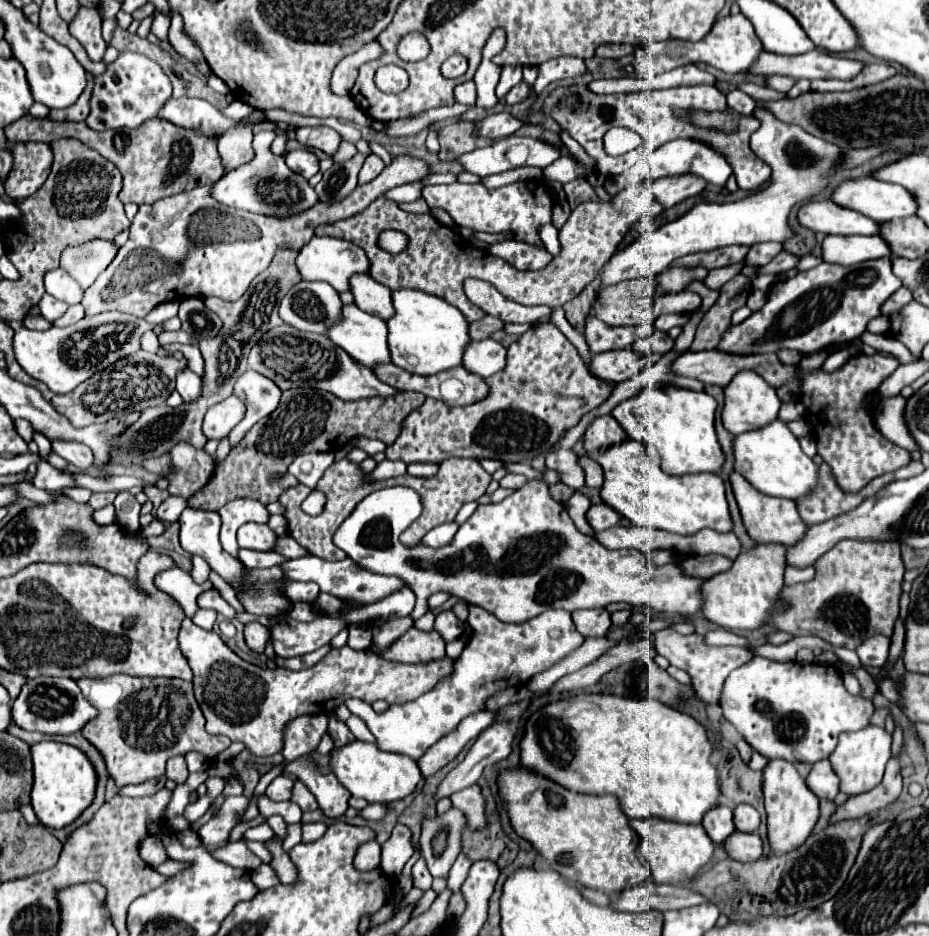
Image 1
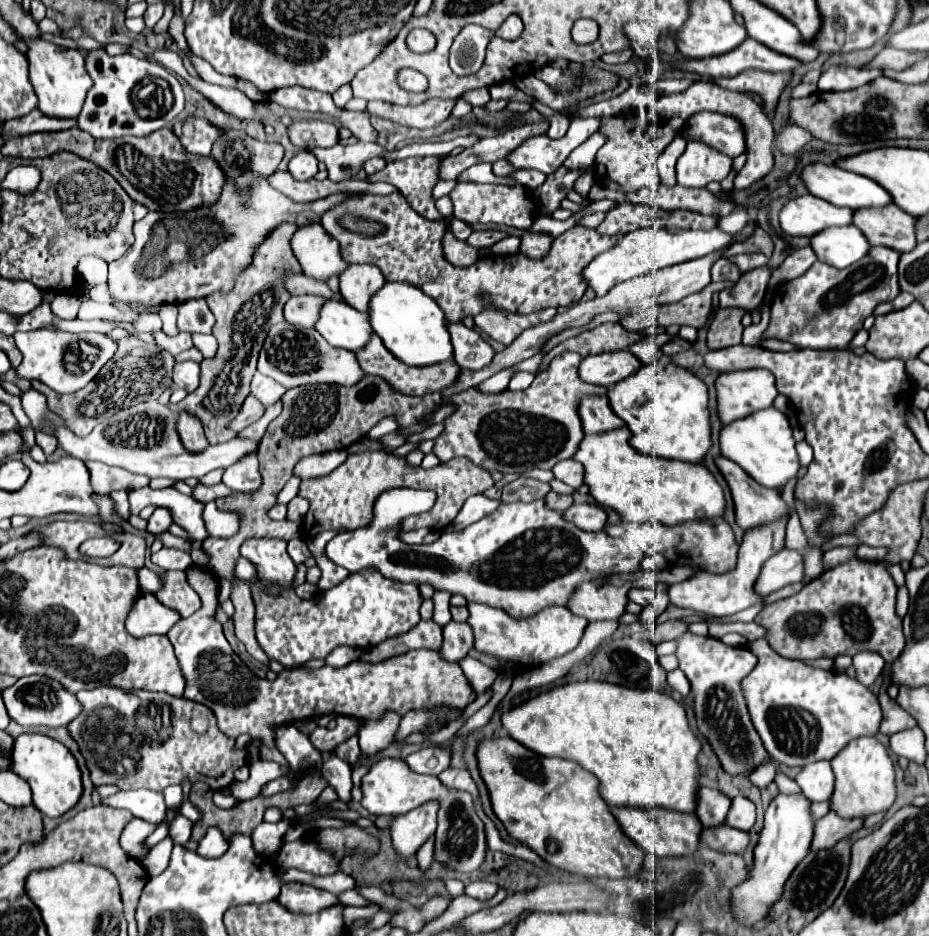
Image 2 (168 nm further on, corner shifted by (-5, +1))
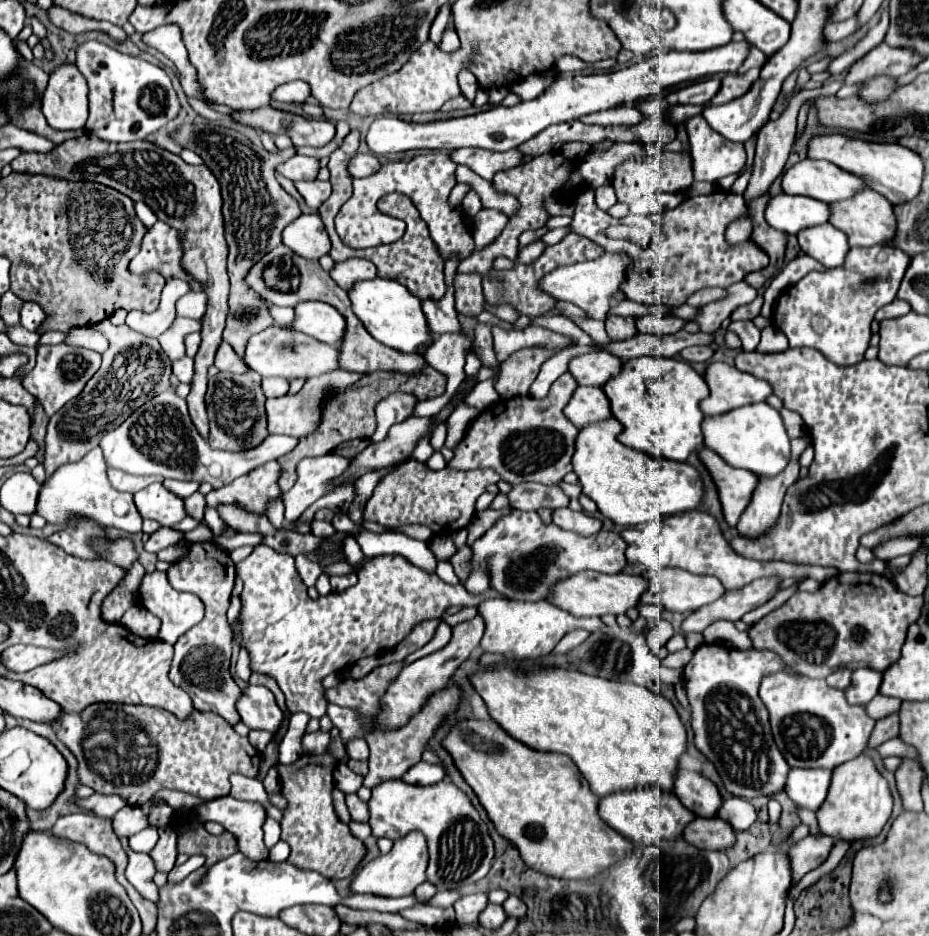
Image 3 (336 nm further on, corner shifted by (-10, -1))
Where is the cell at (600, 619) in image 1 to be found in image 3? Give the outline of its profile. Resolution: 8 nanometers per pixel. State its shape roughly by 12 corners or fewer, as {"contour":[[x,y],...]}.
{"contour":[[574,573],[548,601],[578,617],[636,607],[642,575]]}

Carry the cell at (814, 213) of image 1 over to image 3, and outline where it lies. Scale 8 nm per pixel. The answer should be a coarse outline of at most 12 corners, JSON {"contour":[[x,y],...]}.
{"contour":[[774,195],[768,225],[796,235],[828,221],[826,203]]}

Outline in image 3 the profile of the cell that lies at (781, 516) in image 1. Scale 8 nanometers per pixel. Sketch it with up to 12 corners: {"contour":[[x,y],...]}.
{"contour":[[706,447],[698,457],[718,489],[724,521],[736,527],[758,477]]}

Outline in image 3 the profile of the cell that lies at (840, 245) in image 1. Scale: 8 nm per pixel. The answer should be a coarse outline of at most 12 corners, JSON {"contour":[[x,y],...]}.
{"contour":[[816,225],[796,235],[800,249],[824,267],[848,253],[842,231]]}

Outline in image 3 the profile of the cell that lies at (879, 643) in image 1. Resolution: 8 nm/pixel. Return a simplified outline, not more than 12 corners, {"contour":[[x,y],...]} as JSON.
{"contour":[[872,669],[852,673],[844,689],[850,705],[866,705],[878,695],[882,673]]}

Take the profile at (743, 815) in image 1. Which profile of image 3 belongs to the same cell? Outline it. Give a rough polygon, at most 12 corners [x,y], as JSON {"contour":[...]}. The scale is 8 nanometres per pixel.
{"contour":[[740,797],[724,799],[716,815],[732,829],[756,821],[754,807]]}

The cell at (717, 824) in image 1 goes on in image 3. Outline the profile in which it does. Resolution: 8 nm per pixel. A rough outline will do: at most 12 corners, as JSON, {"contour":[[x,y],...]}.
{"contour":[[678,771],[674,795],[698,817],[722,805],[716,785],[694,771]]}

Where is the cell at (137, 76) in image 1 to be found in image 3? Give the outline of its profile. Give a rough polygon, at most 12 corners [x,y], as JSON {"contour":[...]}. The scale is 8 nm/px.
{"contour":[[100,41],[76,49],[86,133],[146,139],[180,111],[158,65]]}

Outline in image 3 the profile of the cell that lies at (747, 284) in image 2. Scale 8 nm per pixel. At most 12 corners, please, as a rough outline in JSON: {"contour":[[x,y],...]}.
{"contour":[[762,295],[736,309],[730,319],[754,319],[762,307]]}

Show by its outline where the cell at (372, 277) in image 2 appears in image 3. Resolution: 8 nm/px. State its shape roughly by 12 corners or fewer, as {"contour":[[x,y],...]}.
{"contour":[[352,257],[336,263],[330,275],[342,289],[372,279],[372,261]]}

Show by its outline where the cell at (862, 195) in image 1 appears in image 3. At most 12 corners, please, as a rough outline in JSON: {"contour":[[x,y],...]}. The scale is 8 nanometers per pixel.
{"contour":[[804,159],[782,175],[782,191],[824,203],[852,197],[864,181],[830,161]]}

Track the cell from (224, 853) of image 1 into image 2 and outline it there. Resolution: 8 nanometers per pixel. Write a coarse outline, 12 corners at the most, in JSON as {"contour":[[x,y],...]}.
{"contour":[[209,827],[197,853],[221,857],[229,849],[219,827]]}

